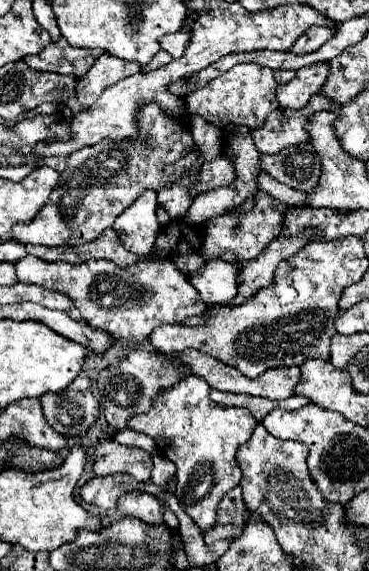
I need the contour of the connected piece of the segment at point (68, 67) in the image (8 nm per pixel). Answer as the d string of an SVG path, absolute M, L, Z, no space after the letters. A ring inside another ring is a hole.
M61 37L57 43L51 43L41 53L25 57L25 63L37 71L53 71L53 73L73 75L81 79L89 71L89 67L97 61L97 57L103 53L105 53L103 49L71 47L67 45L65 37Z

